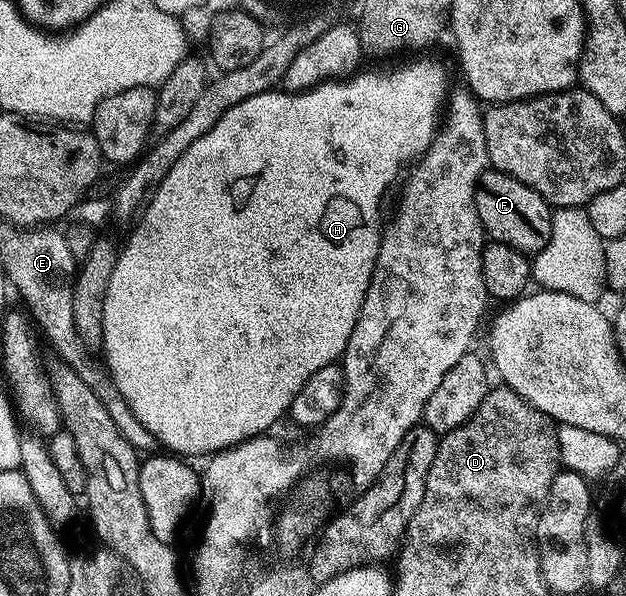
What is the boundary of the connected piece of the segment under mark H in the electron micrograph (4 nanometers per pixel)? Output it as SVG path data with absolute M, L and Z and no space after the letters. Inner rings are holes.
M417 60L417 61L415 61L415 62L414 62L414 64L409 64L409 65L407 65L407 66L406 66L406 68L399 68L399 69L397 69L397 70L396 70L396 71L395 71L395 72L365 72L365 73L364 73L364 72L365 72L365 71L362 71L362 72L361 72L361 73L360 73L360 74L354 74L354 75L352 75L352 76L350 76L350 77L348 77L348 78L341 78L341 79L338 79L338 80L337 80L337 81L336 81L336 82L326 82L326 83L323 83L323 84L318 84L318 85L317 85L317 87L315 87L315 88L310 88L310 89L309 89L309 91L307 91L307 92L287 92L287 91L284 91L284 90L270 90L270 91L268 91L268 92L264 92L264 93L263 93L263 94L259 94L259 95L258 95L258 96L252 96L252 97L251 97L251 98L247 98L247 99L246 99L246 100L244 100L244 101L243 101L243 102L239 102L239 106L231 106L231 110L227 110L227 111L226 111L226 112L225 112L225 113L224 113L224 114L223 114L223 116L222 116L222 117L221 117L221 118L219 118L219 120L218 120L218 121L217 121L217 122L215 122L215 124L214 124L214 125L213 125L213 126L211 126L211 128L210 128L210 129L209 129L209 130L207 130L207 132L206 132L206 133L205 133L205 134L203 134L203 136L202 136L202 137L201 137L201 138L195 138L195 142L191 142L191 144L190 144L190 145L189 145L189 146L187 146L187 150L183 150L183 154L182 154L182 155L181 155L181 156L180 156L180 158L179 158L179 159L177 159L177 161L176 161L176 162L174 162L174 164L173 164L173 165L172 165L172 166L171 166L171 167L170 167L170 168L169 168L169 169L168 169L168 170L167 170L167 172L166 172L166 174L165 174L165 176L164 176L164 177L162 177L162 179L161 179L161 181L160 181L160 182L159 182L159 183L158 183L158 184L157 184L157 186L156 186L156 188L154 188L154 189L153 189L153 191L152 191L152 193L151 193L151 195L150 195L150 197L149 197L149 199L148 199L148 201L147 201L147 203L146 203L146 204L145 204L145 205L144 205L144 208L145 208L145 207L146 207L146 208L145 208L145 213L143 213L143 214L142 214L142 216L141 216L141 221L139 221L139 222L138 222L138 224L137 224L137 229L135 229L135 230L134 230L134 232L133 232L133 233L131 233L131 234L130 234L130 236L129 236L129 241L127 241L127 242L126 242L126 244L125 244L125 249L124 249L124 248L123 248L123 247L122 247L122 248L121 248L121 249L120 249L120 251L118 251L118 253L117 253L117 261L116 261L116 262L115 262L115 270L111 270L111 278L110 278L110 279L109 279L109 281L108 281L108 282L107 282L107 290L106 290L106 291L105 291L105 301L104 301L104 302L103 302L103 357L104 357L104 356L105 356L105 361L103 361L103 364L104 364L104 367L105 367L105 368L106 368L106 369L107 369L107 375L108 375L108 377L109 377L109 379L110 379L110 380L112 380L112 381L113 381L113 385L114 385L114 386L115 386L115 387L117 387L117 389L118 389L118 390L119 390L119 394L120 394L120 395L121 395L121 396L122 396L122 397L123 397L123 399L125 399L125 401L126 401L126 402L127 402L127 406L128 406L128 407L129 407L129 409L130 409L130 410L132 410L132 412L133 412L133 413L134 413L134 414L135 414L135 418L139 418L139 422L143 422L143 426L144 426L144 427L145 427L145 429L146 429L146 430L147 430L147 431L149 431L149 433L150 433L150 434L151 434L151 435L152 435L152 436L153 436L153 439L154 439L154 441L156 441L156 443L157 443L157 444L158 444L158 445L160 445L160 444L166 444L166 446L167 446L167 447L169 447L169 448L166 448L166 449L168 449L168 451L169 451L169 452L170 452L170 453L173 453L173 454L180 454L180 455L181 455L181 456L182 456L182 457L185 457L185 458L193 458L193 457L189 457L189 456L202 456L202 458L205 458L205 457L208 457L208 456L209 456L209 455L210 455L210 454L212 454L212 453L215 453L215 452L224 452L224 451L225 451L225 449L226 449L226 448L233 448L233 447L235 447L235 446L236 446L236 444L242 444L242 443L243 443L243 441L244 441L244 440L251 440L251 439L253 439L253 437L254 437L254 436L259 436L259 435L262 435L262 434L265 434L265 433L268 433L268 432L269 432L269 431L270 431L270 429L269 429L269 427L271 427L271 426L272 426L272 424L273 424L273 423L275 423L275 422L276 422L276 420L277 420L277 419L279 419L279 418L280 418L280 416L281 416L281 415L283 415L283 414L284 414L284 412L285 412L285 415L286 415L286 413L288 413L288 412L289 412L289 411L290 411L290 409L292 409L292 406L293 406L293 399L295 399L295 397L297 397L297 395L298 395L298 394L299 394L299 390L303 390L303 386L304 386L304 385L305 385L305 383L306 383L306 382L307 382L307 378L311 378L311 374L315 374L315 370L319 370L319 369L320 369L320 368L322 368L322 367L323 367L323 366L327 366L327 365L328 365L328 364L329 364L329 363L332 363L332 362L333 362L333 361L334 361L334 360L335 360L335 359L336 359L336 358L337 358L337 357L340 357L340 356L341 356L341 355L342 355L342 353L344 353L344 350L345 350L345 347L346 347L346 346L347 346L347 342L348 342L348 341L349 341L349 339L350 339L350 338L351 338L351 330L352 330L352 329L353 329L353 327L354 327L354 326L355 326L355 322L356 322L356 321L357 321L357 315L358 315L358 314L359 314L359 310L360 310L360 309L361 309L361 306L362 306L362 304L363 304L363 298L364 298L364 297L365 297L365 291L366 291L366 290L367 290L367 286L368 286L368 285L369 285L369 278L370 278L370 274L371 274L371 273L372 273L372 272L373 272L373 263L374 263L374 261L375 261L375 260L376 260L376 253L377 253L377 250L378 250L378 246L379 246L379 244L380 244L380 233L381 233L381 224L380 224L380 222L379 222L379 224L378 224L378 222L377 222L377 218L378 218L378 216L379 216L379 200L380 200L380 198L381 198L381 194L382 194L382 192L383 192L383 188L384 188L384 187L385 187L385 186L386 186L386 184L387 184L387 180L388 180L388 179L389 179L389 178L390 178L390 177L391 177L391 176L392 176L392 174L393 174L393 160L395 160L395 159L397 159L397 158L398 158L398 157L399 157L399 156L400 156L400 154L401 154L401 143L403 143L403 142L404 142L404 140L405 140L405 139L409 139L409 140L413 140L413 139L415 139L415 138L416 138L416 136L425 136L425 137L424 137L424 138L427 138L427 137L430 137L430 136L431 136L431 135L432 135L432 134L433 134L433 133L434 133L434 130L435 130L435 124L434 124L434 128L433 128L433 118L434 118L434 117L435 117L435 116L436 116L436 114L437 114L437 107L439 107L439 106L440 106L440 104L441 104L441 91L443 91L443 90L444 90L444 88L445 88L445 80L444 80L444 78L443 78L443 77L441 77L441 68L440 68L440 66L439 66L439 65L437 65L437 64L432 64L432 62L431 62L431 61L429 61L429 60Z

